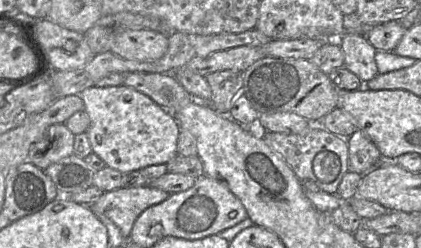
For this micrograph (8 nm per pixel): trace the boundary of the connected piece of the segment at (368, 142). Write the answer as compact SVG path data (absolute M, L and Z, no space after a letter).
M357 129L348 139L349 171L363 175L380 160L380 151L374 142Z

